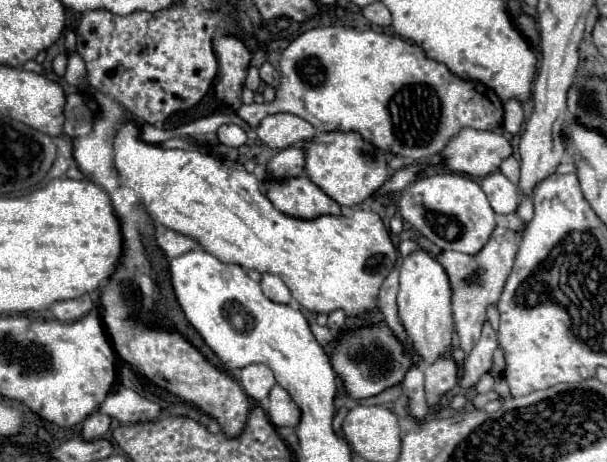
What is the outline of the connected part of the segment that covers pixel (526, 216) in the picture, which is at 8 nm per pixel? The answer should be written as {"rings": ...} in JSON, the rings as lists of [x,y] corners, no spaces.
{"rings":[[[523,197],[523,199],[521,199],[519,209],[517,209],[517,215],[519,215],[525,223],[529,223],[529,221],[533,219],[533,201],[531,201],[531,197]]]}

